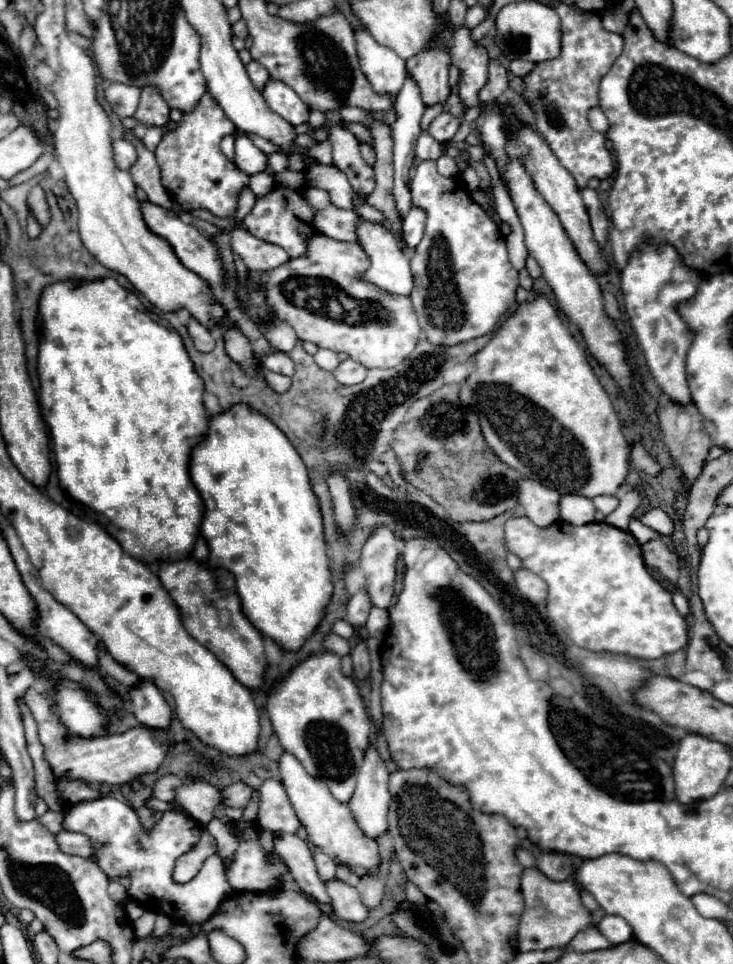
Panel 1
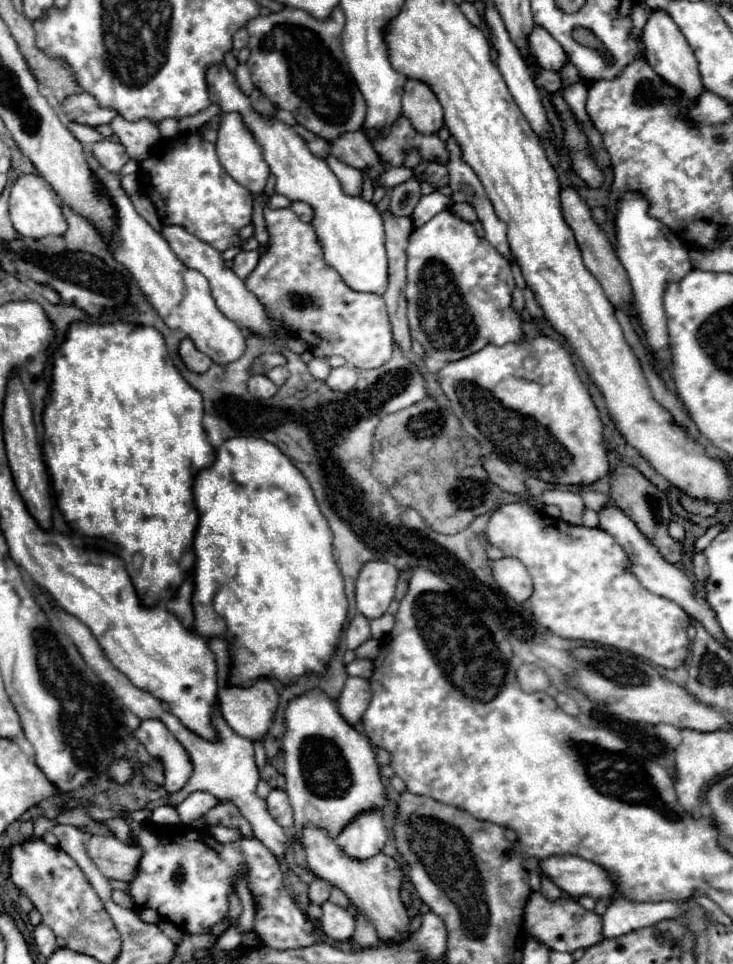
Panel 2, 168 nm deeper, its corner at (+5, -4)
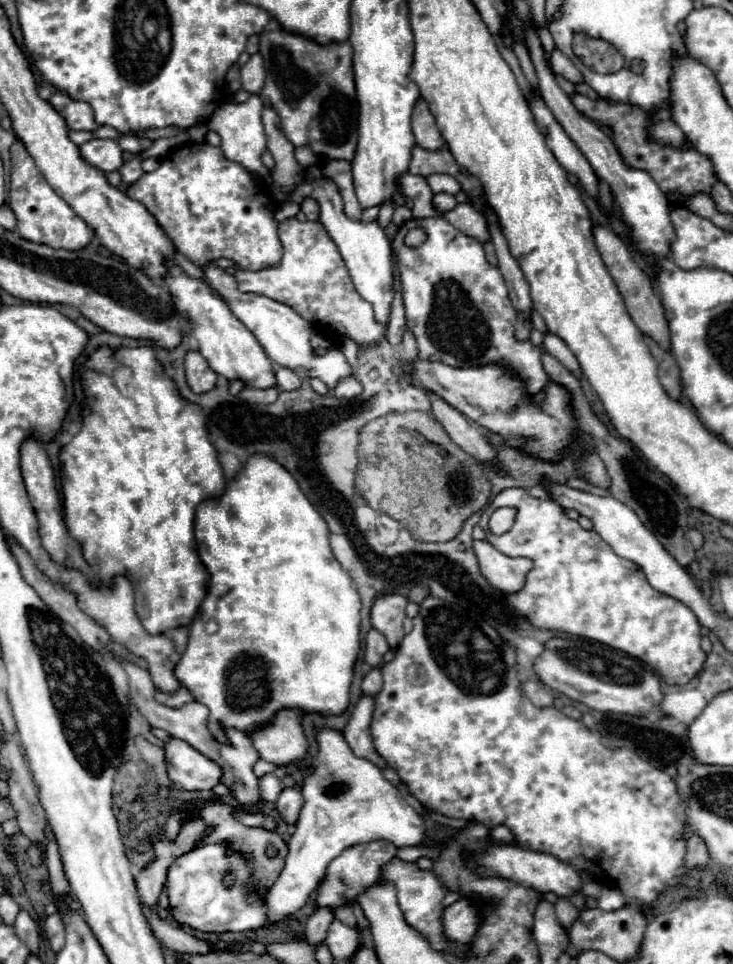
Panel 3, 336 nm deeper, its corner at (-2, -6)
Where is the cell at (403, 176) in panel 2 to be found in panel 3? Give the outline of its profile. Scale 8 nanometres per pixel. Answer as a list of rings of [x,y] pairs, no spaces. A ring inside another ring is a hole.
[[[431,174],[431,178],[427,178],[431,190],[437,192],[447,192],[447,194],[457,194],[461,190],[459,182],[447,174]]]

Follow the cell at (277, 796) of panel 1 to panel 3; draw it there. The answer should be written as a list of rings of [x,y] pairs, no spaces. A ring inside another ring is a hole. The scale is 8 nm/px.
[[[285,788],[277,798],[277,812],[287,824],[295,824],[303,806],[303,796],[297,788]]]

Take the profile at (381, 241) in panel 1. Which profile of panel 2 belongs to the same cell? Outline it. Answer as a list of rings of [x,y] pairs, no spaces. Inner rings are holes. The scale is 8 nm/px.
[[[216,62],[206,68],[206,84],[210,100],[218,104],[224,114],[238,112],[242,116],[244,126],[264,150],[264,160],[270,166],[270,172],[276,176],[276,192],[290,200],[304,200],[314,208],[312,226],[324,248],[326,262],[338,270],[352,290],[384,294],[388,288],[388,258],[384,248],[384,226],[376,206],[360,196],[344,194],[328,164],[308,150],[306,142],[292,126],[280,122],[276,116],[256,112],[224,62]]]

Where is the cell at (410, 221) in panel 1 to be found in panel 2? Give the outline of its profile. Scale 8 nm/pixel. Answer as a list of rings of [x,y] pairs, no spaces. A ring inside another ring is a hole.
[[[432,192],[428,196],[422,196],[420,202],[416,204],[414,212],[412,212],[412,228],[420,228],[422,224],[426,224],[432,216],[436,216],[438,212],[442,212],[444,208],[450,208],[452,200],[440,192]]]

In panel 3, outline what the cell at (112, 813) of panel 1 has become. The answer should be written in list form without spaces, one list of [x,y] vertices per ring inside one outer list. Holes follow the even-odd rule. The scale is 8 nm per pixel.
[[[221,844],[189,850],[179,856],[167,872],[171,916],[179,924],[201,932],[245,932],[263,928],[263,922],[267,922],[267,904],[263,898],[249,892],[249,874],[251,866],[247,866],[239,854],[227,856]],[[231,870],[237,872],[237,882],[233,888],[225,888],[223,876]]]

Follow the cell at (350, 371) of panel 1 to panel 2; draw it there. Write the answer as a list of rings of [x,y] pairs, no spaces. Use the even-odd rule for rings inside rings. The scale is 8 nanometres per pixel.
[[[340,366],[340,368],[332,368],[330,376],[326,378],[326,384],[332,390],[340,390],[340,392],[350,392],[356,384],[356,370],[350,366]]]

